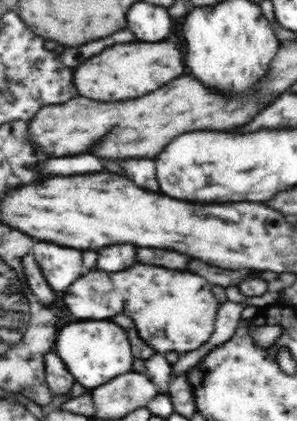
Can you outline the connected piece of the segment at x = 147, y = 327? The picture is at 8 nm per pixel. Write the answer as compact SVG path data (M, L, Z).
M136 264L124 272L90 272L78 278L62 300L74 318L84 320L104 320L116 316L116 312L130 312L142 340L156 353L172 356L198 350L210 340L221 305L211 288L202 276L190 272Z

